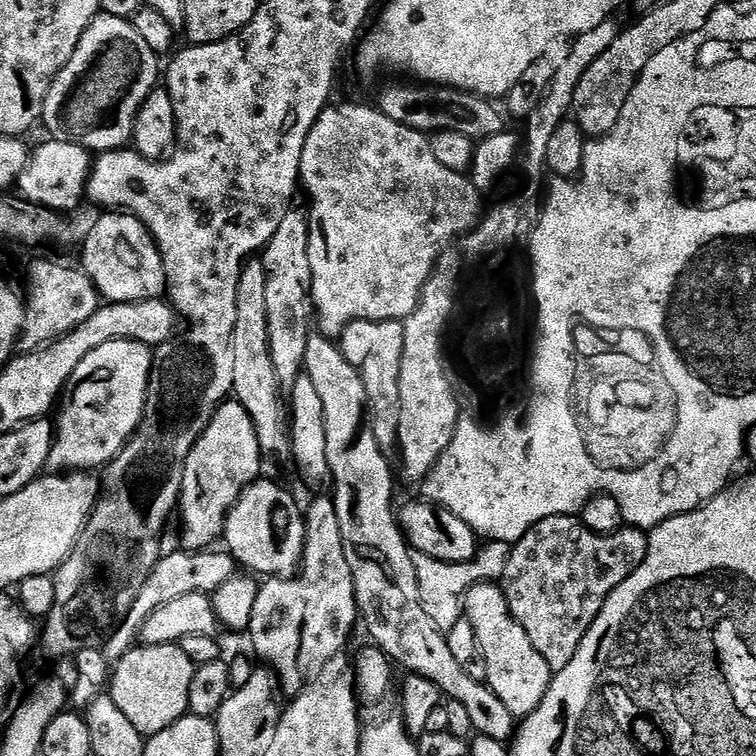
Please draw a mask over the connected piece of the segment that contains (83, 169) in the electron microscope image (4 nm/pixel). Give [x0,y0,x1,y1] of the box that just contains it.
[18,138,94,214]

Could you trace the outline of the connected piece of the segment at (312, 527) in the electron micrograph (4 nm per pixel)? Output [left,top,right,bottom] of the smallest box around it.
[246,495,358,694]

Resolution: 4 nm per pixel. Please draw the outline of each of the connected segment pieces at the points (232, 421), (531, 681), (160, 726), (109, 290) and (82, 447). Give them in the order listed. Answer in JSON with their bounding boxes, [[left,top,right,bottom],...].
[[179,398,262,552],[462,582,554,718],[112,644,197,737],[82,210,165,304],[47,340,153,474]]

